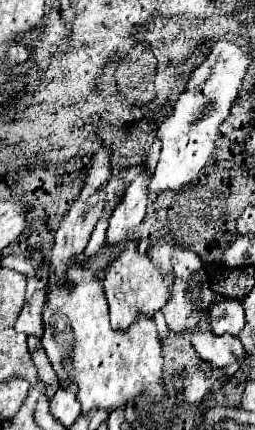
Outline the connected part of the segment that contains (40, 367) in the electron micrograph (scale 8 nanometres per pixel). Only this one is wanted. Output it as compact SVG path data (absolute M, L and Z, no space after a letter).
M27 338L27 344L29 344L29 350L31 350L31 356L33 356L33 362L37 366L37 372L39 372L39 378L43 382L47 382L47 398L51 398L55 394L55 390L59 388L57 384L57 376L53 372L53 366L49 364L49 358L41 346L41 340L37 338Z

